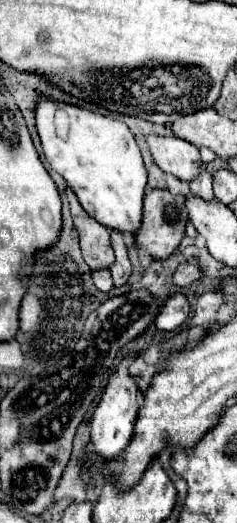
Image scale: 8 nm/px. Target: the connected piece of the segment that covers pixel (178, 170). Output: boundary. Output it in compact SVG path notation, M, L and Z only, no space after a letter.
M148 135L142 147L150 151L154 163L182 181L194 179L202 169L202 159L198 147L174 135Z

